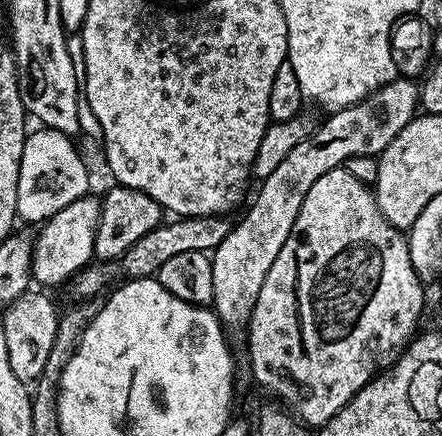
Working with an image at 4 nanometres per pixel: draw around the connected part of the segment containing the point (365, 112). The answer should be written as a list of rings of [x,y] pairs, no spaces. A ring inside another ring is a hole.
[[[413,78],[393,79],[391,83],[385,83],[383,87],[379,87],[358,103],[327,114],[326,120],[311,135],[306,135],[299,143],[285,148],[284,159],[273,167],[272,173],[258,183],[258,192],[255,193],[254,200],[252,200],[253,195],[249,200],[251,203],[246,216],[239,223],[235,222],[231,226],[224,241],[220,241],[220,245],[216,245],[216,249],[210,255],[214,294],[212,310],[227,332],[233,333],[241,327],[242,330],[249,328],[250,314],[256,305],[256,297],[260,297],[264,277],[268,277],[269,270],[272,269],[272,261],[276,261],[276,253],[284,249],[284,241],[288,241],[288,233],[292,233],[292,225],[300,213],[300,205],[304,205],[304,197],[308,197],[308,189],[312,189],[312,185],[316,185],[316,181],[320,181],[324,173],[349,164],[349,159],[354,159],[357,155],[371,155],[371,157],[381,155],[382,150],[392,141],[392,137],[396,137],[396,133],[400,133],[400,129],[404,129],[404,125],[408,125],[408,121],[413,119],[419,110],[419,90],[419,84]]]

